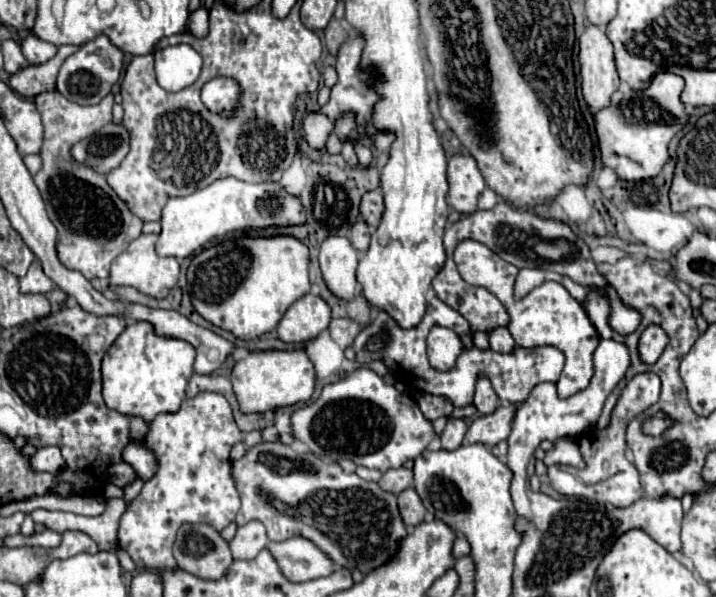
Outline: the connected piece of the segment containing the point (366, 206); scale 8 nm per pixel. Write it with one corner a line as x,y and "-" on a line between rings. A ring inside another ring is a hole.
380,189
370,191
370,193
366,193
366,195
362,197
360,213
362,213
364,221
368,223
368,227
370,227
372,231
380,225
380,219
382,219
382,213
384,213
384,201
382,201

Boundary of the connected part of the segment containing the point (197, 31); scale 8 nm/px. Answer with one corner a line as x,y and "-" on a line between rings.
204,7
196,9
192,15
190,15
190,31
194,37
202,39
204,35
208,35
208,11

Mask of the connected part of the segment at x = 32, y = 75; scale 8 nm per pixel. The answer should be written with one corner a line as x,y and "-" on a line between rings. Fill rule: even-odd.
62,45
58,49
58,53
48,63
30,65
28,71
18,71
16,75
10,75
10,83
8,85
16,93
20,93
24,97
34,97
34,95
38,95
42,91
52,91
60,65
64,63
64,59
68,55
72,55
78,49
80,49
78,45

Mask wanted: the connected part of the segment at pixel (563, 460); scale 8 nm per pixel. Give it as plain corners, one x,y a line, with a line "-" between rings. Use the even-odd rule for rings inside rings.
560,437
554,441
554,449
546,451
546,457
544,457
544,463
546,465
570,465
570,467
576,467
576,469
582,469
586,463
582,459
582,453
576,445
576,441
572,441
570,437

